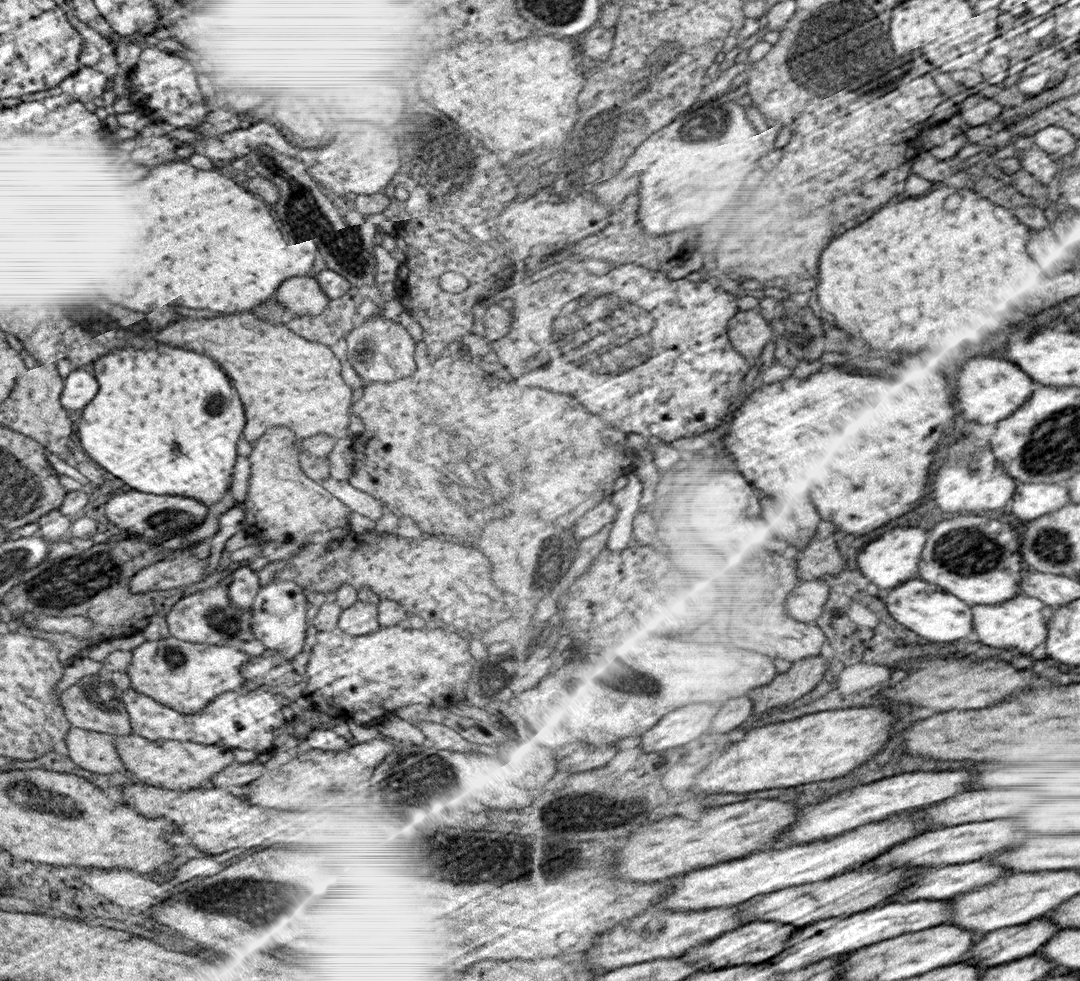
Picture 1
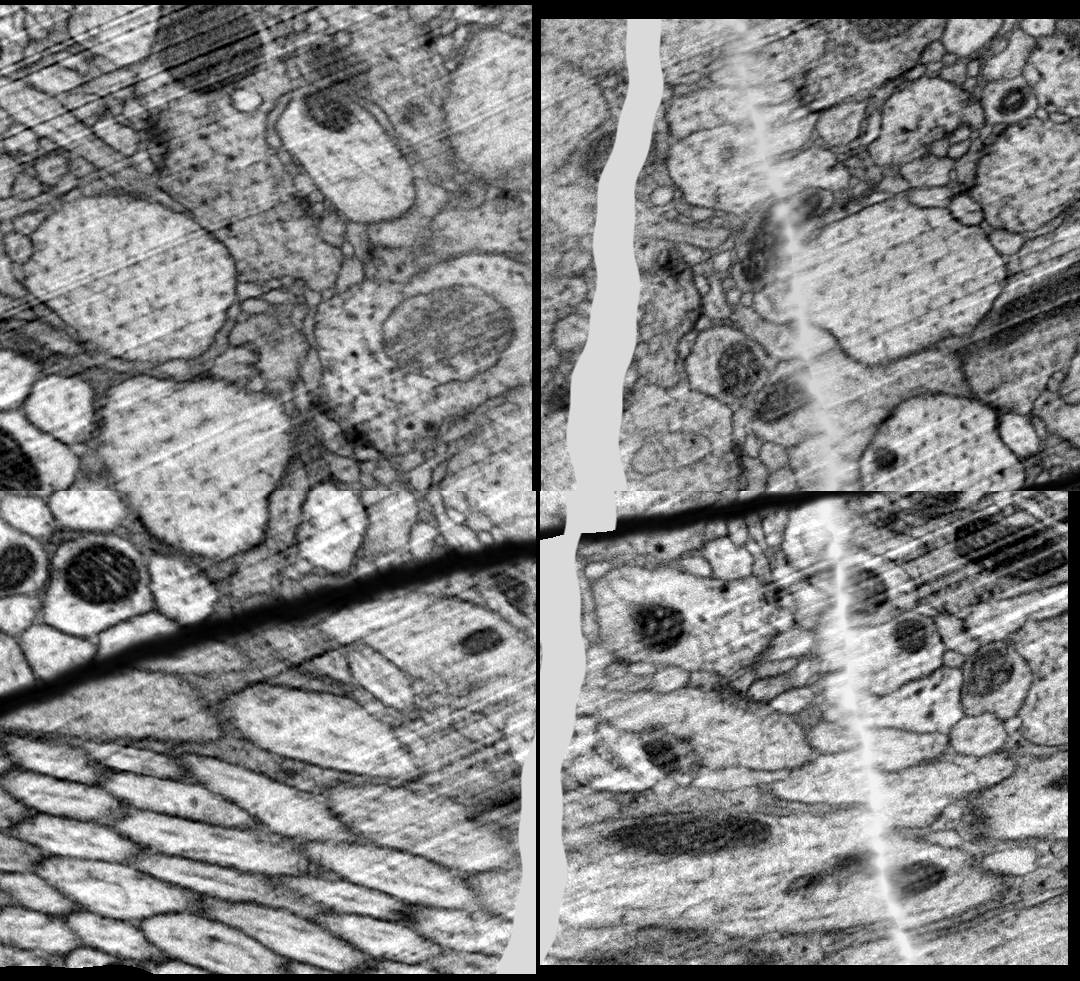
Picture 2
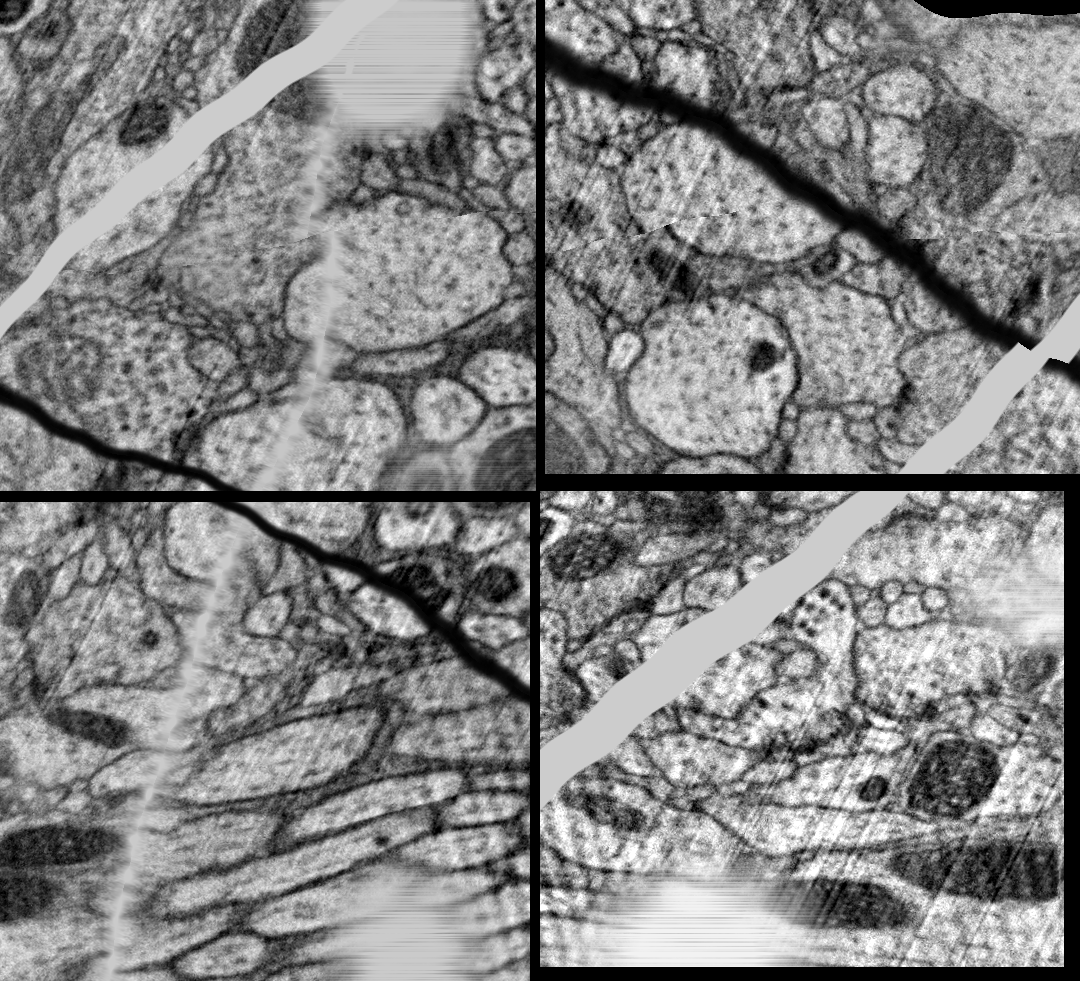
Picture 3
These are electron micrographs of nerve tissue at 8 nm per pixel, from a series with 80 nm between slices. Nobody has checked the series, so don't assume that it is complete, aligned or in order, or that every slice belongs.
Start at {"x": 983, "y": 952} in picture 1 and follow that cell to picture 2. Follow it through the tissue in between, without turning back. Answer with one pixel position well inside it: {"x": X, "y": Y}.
{"x": 123, "y": 939}

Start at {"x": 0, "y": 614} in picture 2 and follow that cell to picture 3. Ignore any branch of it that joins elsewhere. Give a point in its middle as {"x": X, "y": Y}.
{"x": 497, "y": 632}

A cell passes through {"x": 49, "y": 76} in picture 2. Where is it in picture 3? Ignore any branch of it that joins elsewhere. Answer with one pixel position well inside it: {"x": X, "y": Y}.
{"x": 507, "y": 66}

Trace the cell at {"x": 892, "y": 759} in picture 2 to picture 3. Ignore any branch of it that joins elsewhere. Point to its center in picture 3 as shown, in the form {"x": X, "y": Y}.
{"x": 686, "y": 761}

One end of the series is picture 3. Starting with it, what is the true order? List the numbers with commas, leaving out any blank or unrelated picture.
3, 1, 2

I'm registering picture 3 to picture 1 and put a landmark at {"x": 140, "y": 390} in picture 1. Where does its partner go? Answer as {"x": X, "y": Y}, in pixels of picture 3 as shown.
{"x": 691, "y": 351}

